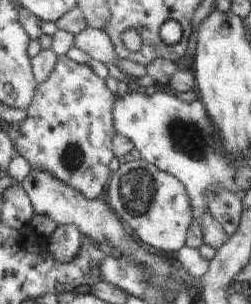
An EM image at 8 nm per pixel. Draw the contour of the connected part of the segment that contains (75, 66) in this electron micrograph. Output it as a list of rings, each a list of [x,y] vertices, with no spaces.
[[[57,55],[57,63],[50,76],[36,87],[31,105],[27,108],[28,117],[21,122],[21,133],[16,142],[17,155],[28,160],[32,169],[49,172],[87,199],[102,198],[112,173],[108,164],[114,158],[112,139],[116,132],[112,109],[115,98],[104,79],[98,77],[88,65],[77,63],[67,55]]]

